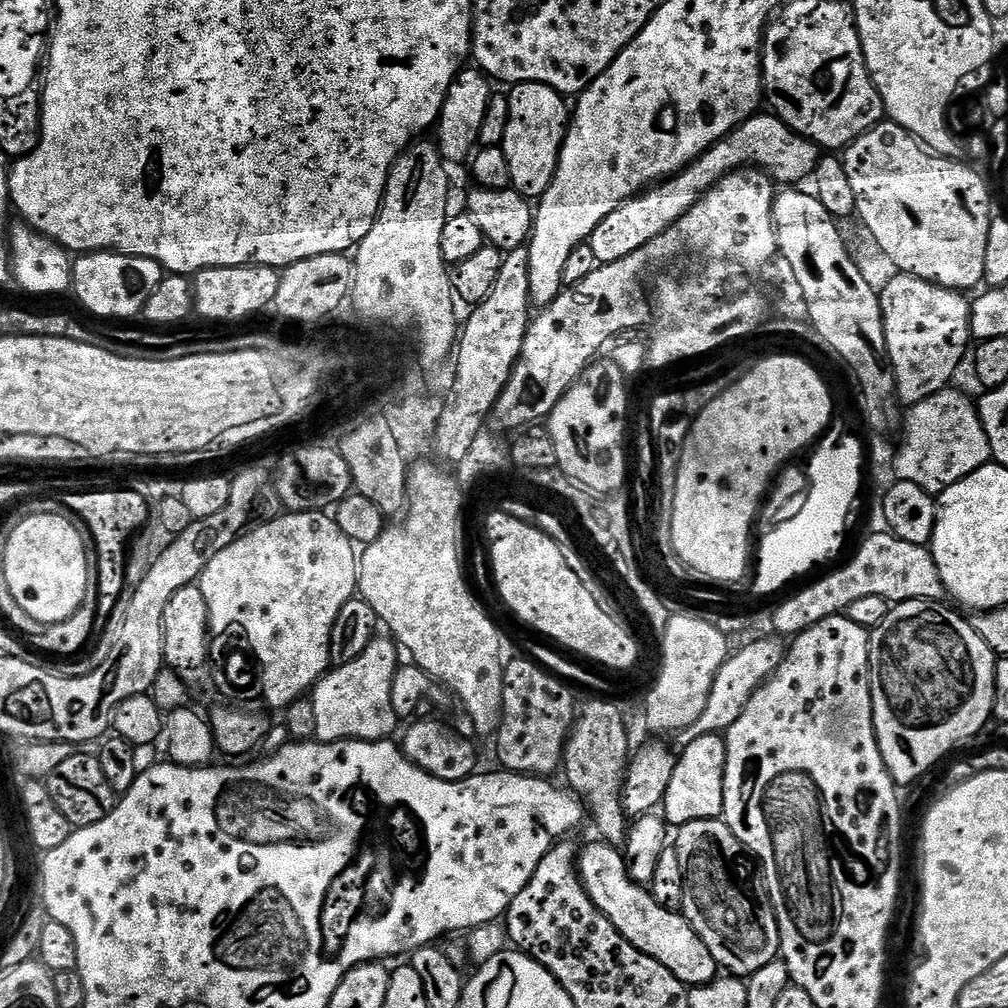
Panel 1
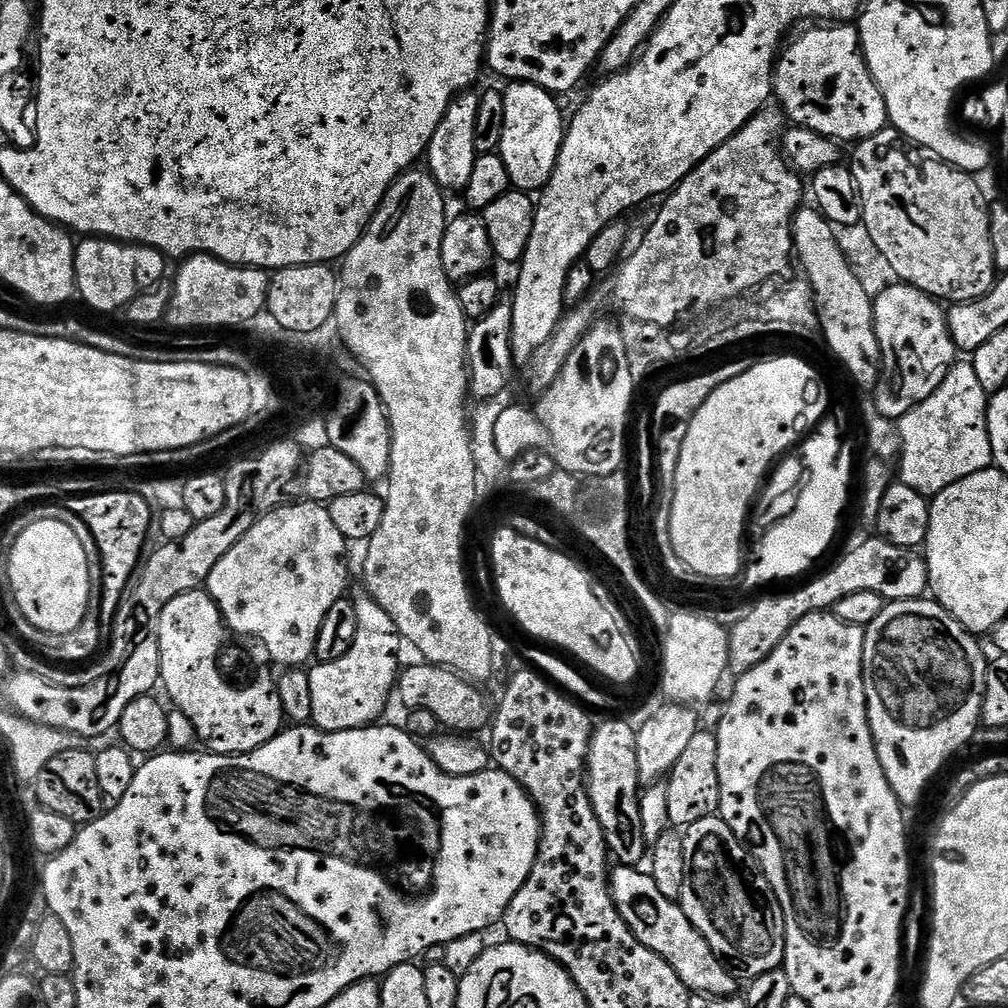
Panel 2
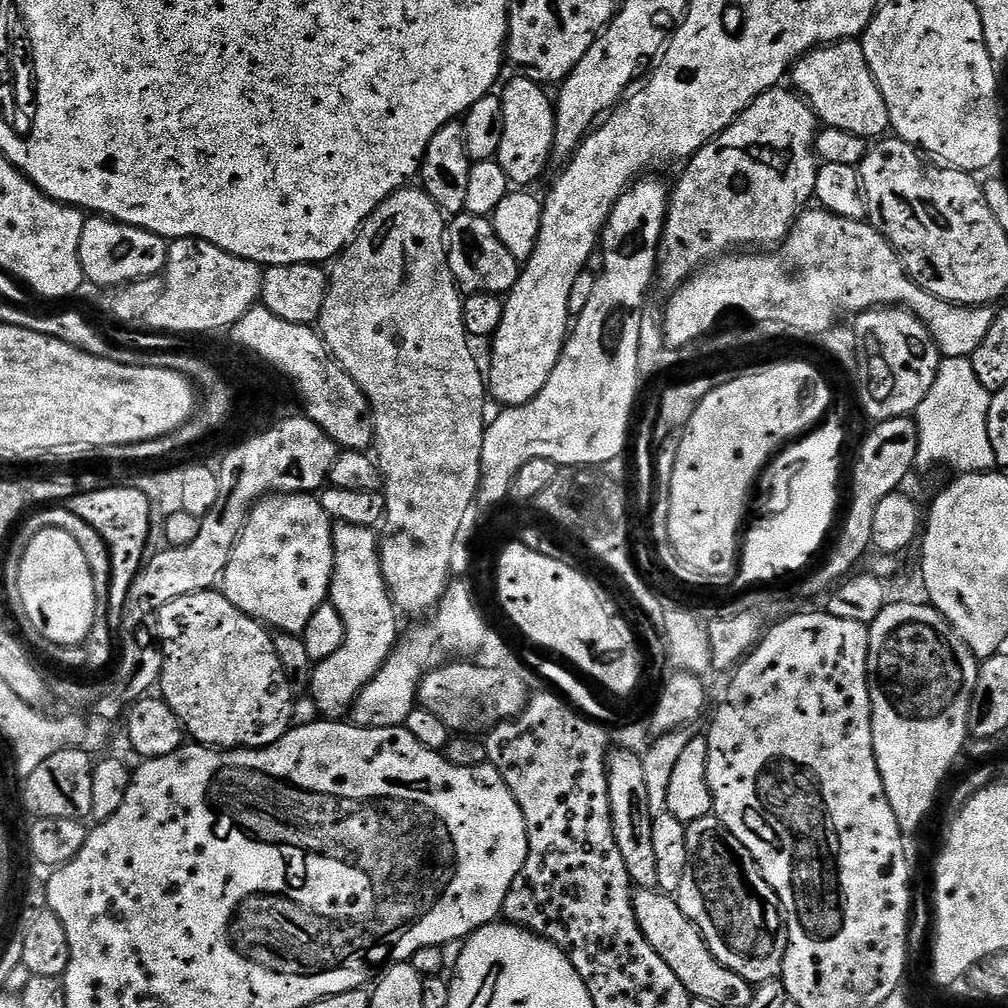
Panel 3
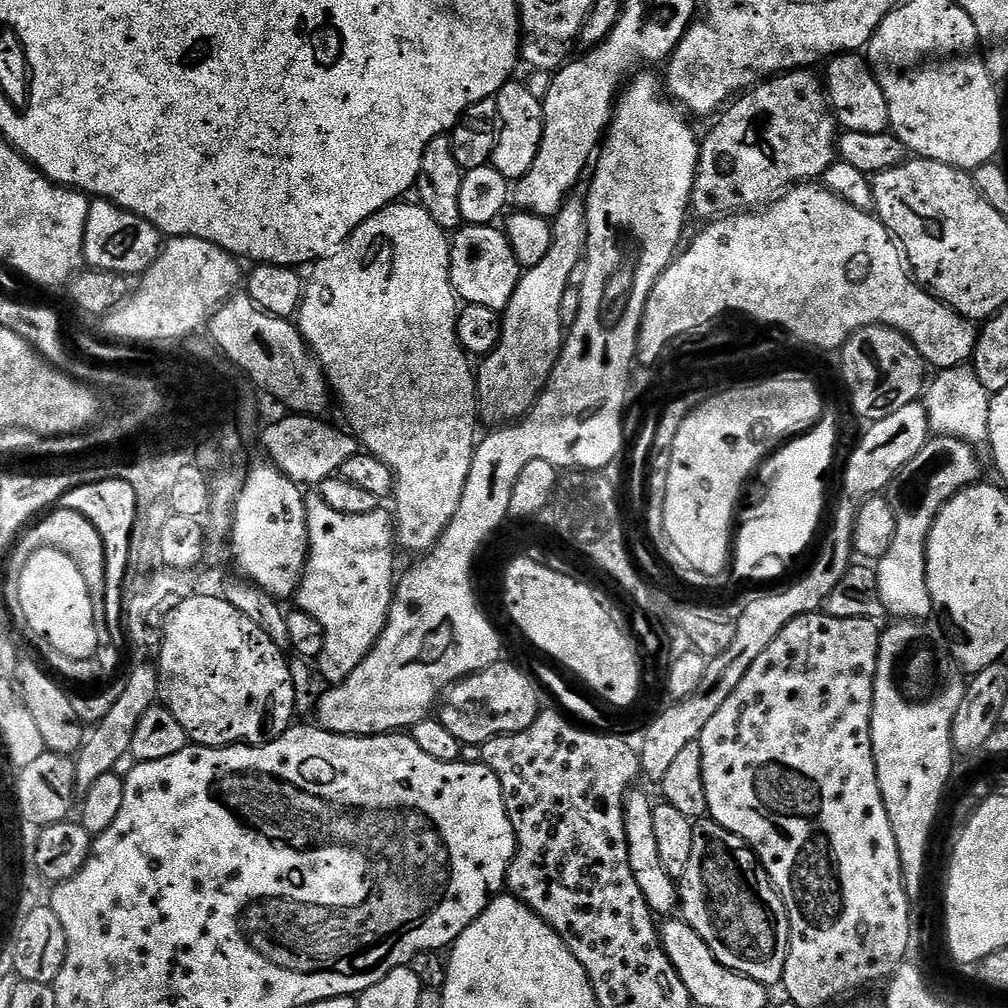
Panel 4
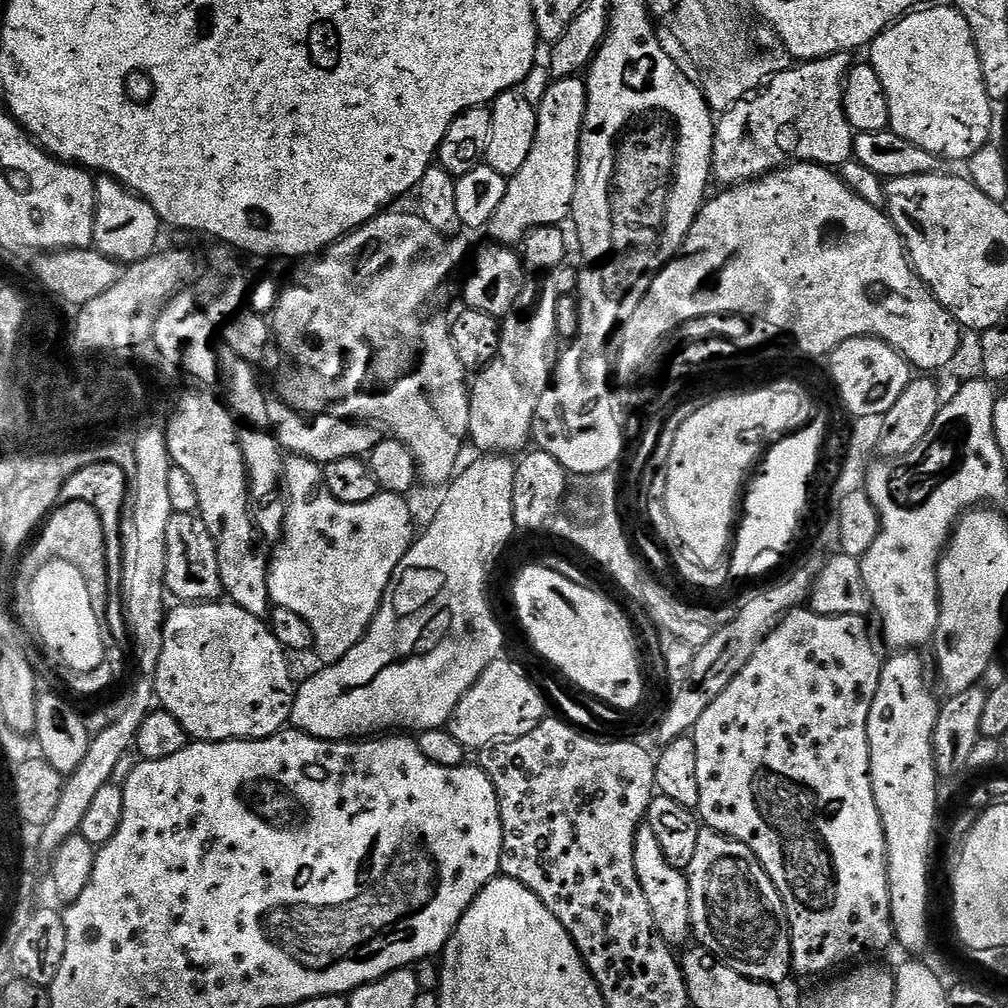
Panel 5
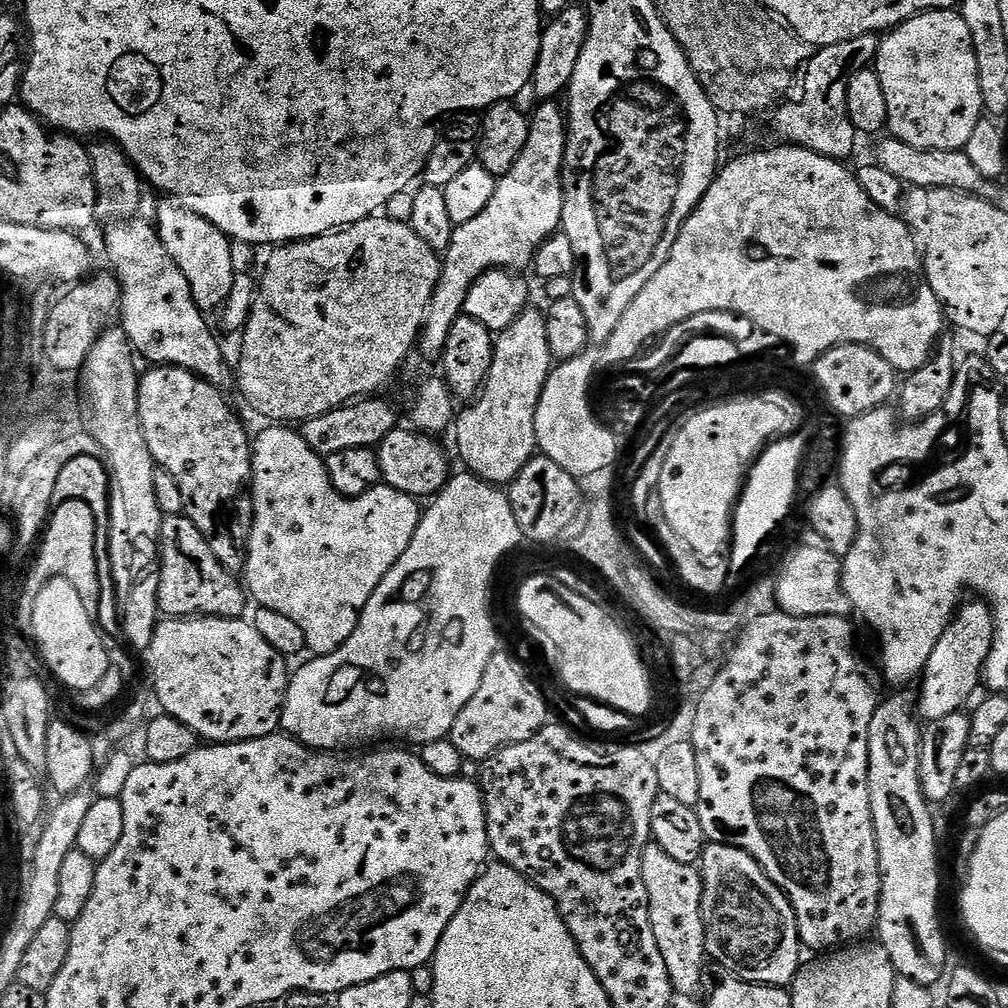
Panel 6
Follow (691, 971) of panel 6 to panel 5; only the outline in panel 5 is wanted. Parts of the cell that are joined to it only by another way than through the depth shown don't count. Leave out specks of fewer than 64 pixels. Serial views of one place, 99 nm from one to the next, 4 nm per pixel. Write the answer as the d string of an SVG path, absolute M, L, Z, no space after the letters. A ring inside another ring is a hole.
M647 826L640 827L634 838L634 870L638 874L642 894L646 894L646 902L650 902L650 914L654 914L654 926L660 937L669 946L687 945L688 936L690 940L693 935L687 875L666 862L662 846L658 846L658 838L654 838L654 830Z

